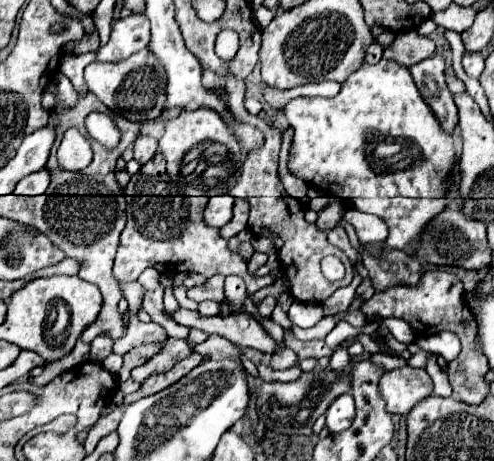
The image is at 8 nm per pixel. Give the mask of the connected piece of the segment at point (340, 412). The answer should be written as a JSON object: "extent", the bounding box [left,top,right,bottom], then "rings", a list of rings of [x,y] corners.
{"extent":[326,394,354,434],"rings":[[[350,394],[338,396],[338,400],[334,400],[334,404],[330,404],[330,408],[326,410],[326,426],[332,434],[342,432],[350,428],[354,416],[354,398]]]}

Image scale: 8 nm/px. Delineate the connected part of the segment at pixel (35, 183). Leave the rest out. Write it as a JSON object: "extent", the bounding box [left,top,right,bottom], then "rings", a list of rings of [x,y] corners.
{"extent":[12,168,50,196],"rings":[[[42,168],[40,172],[34,172],[34,174],[22,178],[12,194],[16,194],[16,196],[40,196],[46,192],[48,184],[50,184],[50,174],[46,168]]]}

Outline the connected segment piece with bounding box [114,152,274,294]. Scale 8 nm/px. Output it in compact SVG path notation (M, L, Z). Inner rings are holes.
M156 152L156 156L130 178L130 184L124 190L128 224L120 236L114 260L114 276L120 282L132 282L138 280L142 270L152 266L160 274L196 272L206 278L214 274L236 274L246 282L248 294L272 284L274 280L270 274L260 278L248 274L246 262L236 252L228 250L228 242L218 234L218 228L210 228L204 224L202 212L208 198L178 194L178 186L168 178L164 166L164 156Z

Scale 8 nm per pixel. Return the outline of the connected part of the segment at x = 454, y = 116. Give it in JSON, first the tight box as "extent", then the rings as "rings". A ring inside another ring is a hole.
{"extent":[410,56,458,132],"rings":[[[430,56],[414,66],[410,66],[410,74],[428,102],[432,112],[442,122],[442,128],[452,132],[458,126],[458,108],[454,104],[452,92],[446,84],[446,68],[442,56]]]}

